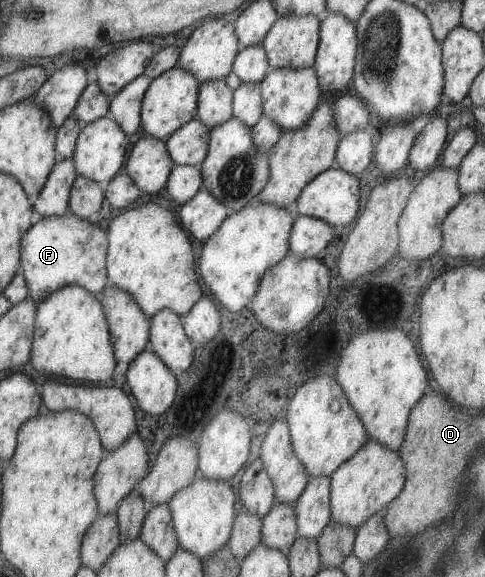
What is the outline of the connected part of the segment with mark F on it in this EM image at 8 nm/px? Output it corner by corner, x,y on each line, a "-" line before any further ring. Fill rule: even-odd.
72,211
62,216
40,217
22,235
21,240
21,273
25,276
29,296
35,302
48,298
55,290
64,289
68,285
80,285
84,289
98,295
109,283
107,277
107,252
109,240
107,231
102,230
95,219
83,219

